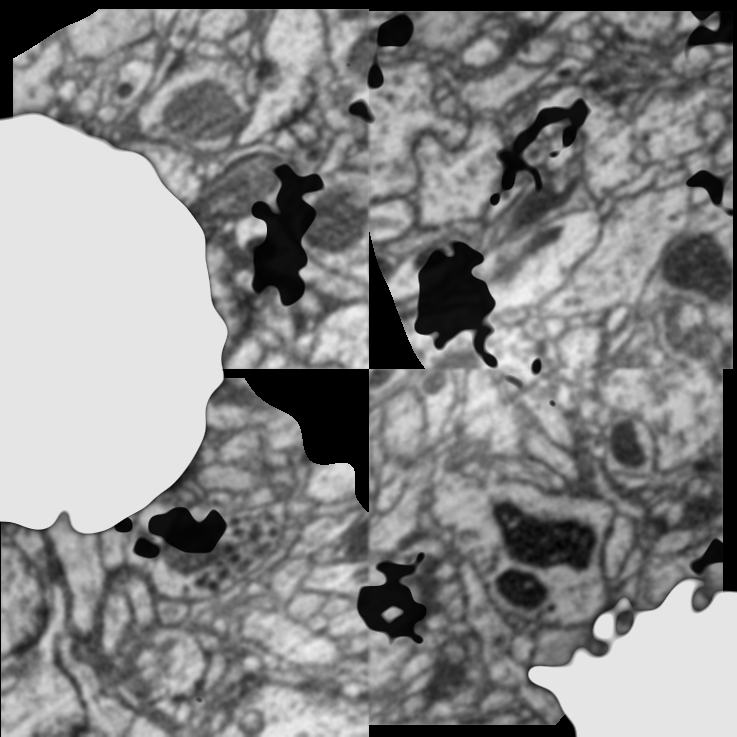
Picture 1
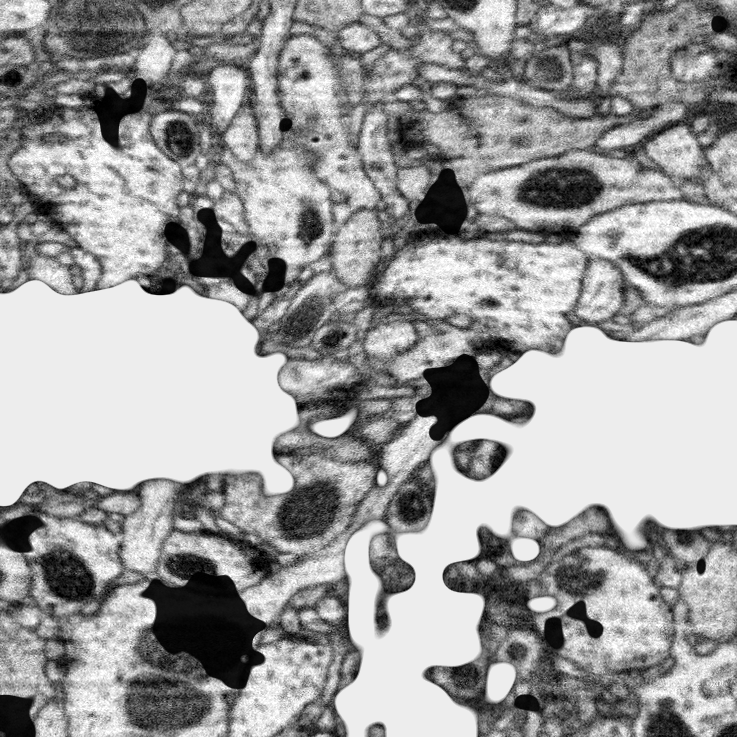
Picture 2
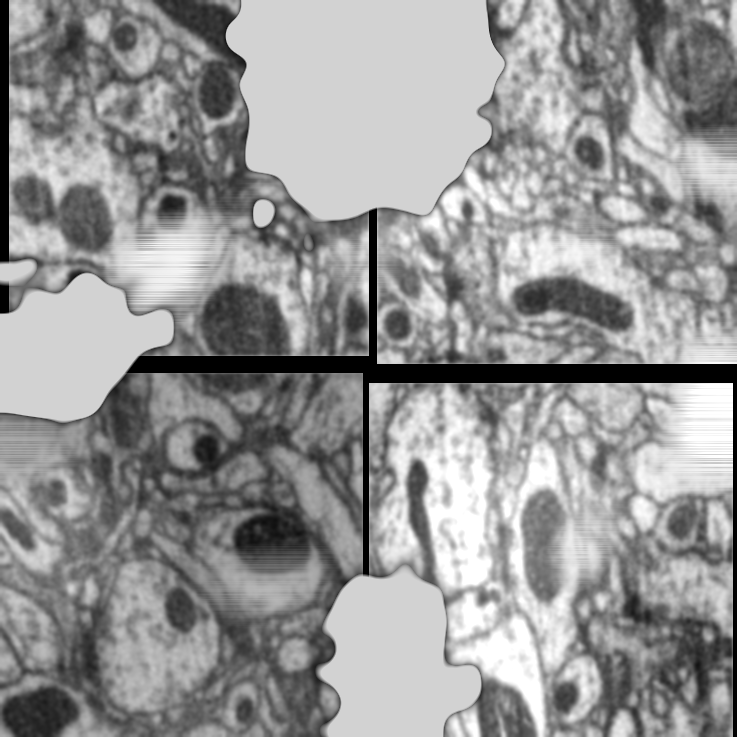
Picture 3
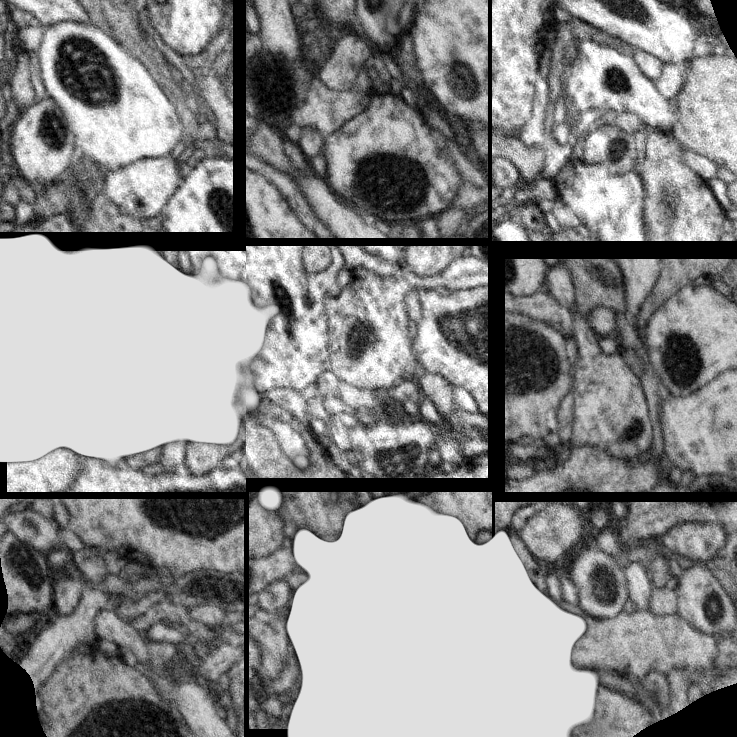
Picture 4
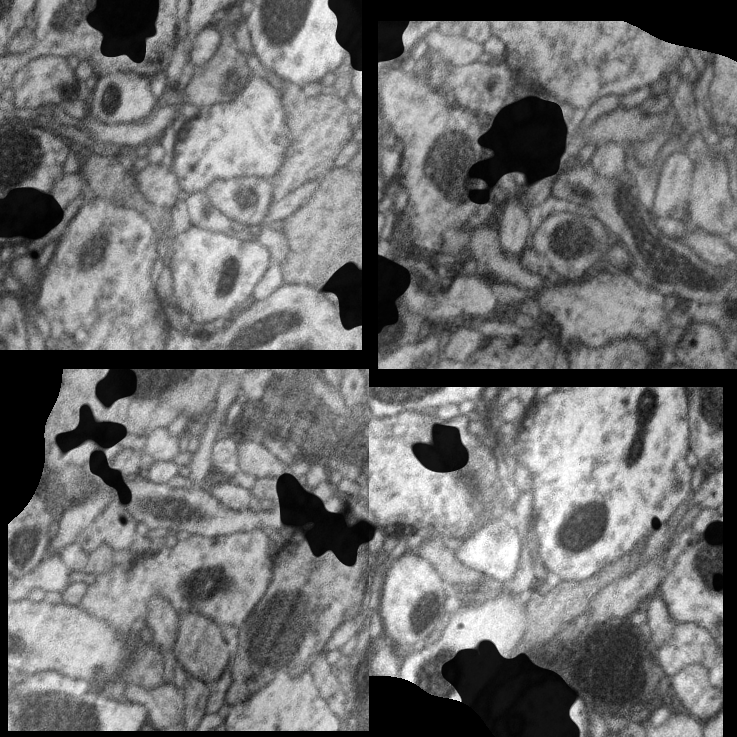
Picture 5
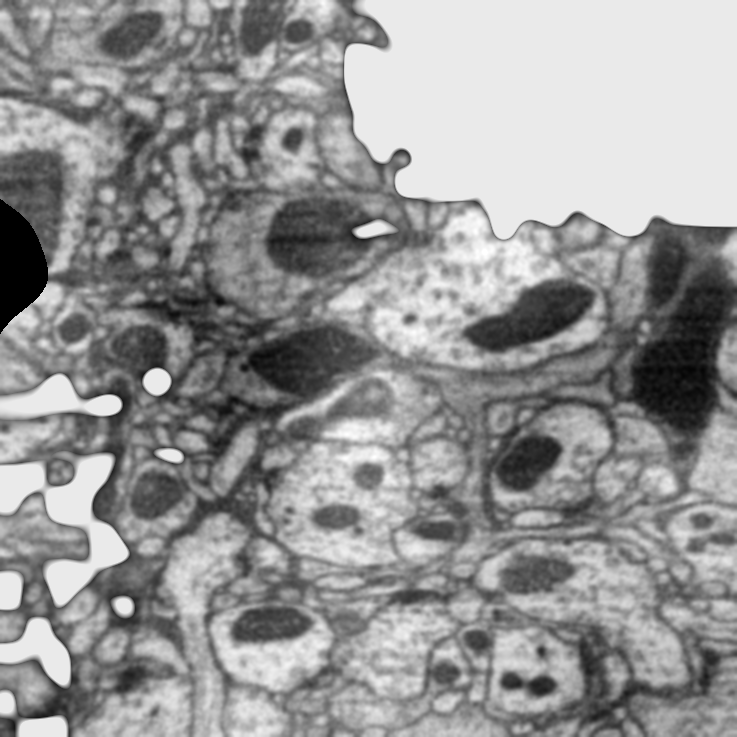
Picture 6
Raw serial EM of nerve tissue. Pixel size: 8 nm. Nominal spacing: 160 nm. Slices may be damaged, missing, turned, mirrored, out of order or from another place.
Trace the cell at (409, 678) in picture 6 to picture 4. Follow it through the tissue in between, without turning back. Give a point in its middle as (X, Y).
(611, 205)

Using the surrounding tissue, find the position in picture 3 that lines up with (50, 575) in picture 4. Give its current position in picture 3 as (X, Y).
(736, 289)

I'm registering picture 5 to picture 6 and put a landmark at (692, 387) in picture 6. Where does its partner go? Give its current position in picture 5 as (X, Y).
(594, 674)

